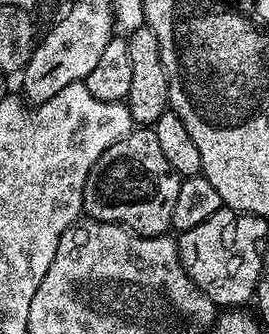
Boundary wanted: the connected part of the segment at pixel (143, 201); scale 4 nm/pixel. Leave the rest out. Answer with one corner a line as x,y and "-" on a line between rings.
135,129
116,145
108,148
90,170
84,189
82,210
102,223
122,223
134,219
132,230
137,235
164,235
171,230
172,208
182,179
168,165
168,157
160,150
160,141
152,129

